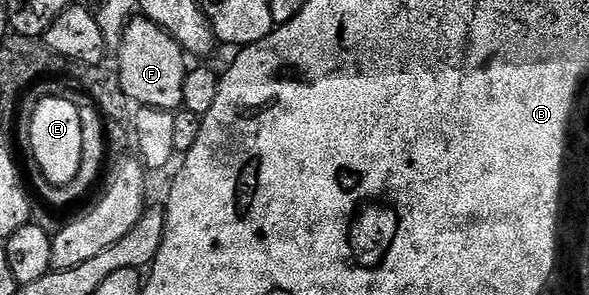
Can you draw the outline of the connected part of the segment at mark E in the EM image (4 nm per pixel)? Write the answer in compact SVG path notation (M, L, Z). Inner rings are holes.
M44 96L37 106L31 107L32 119L28 122L28 142L32 145L32 158L40 169L39 177L55 186L65 186L78 176L78 167L82 164L82 116L80 106L72 103L68 96Z

